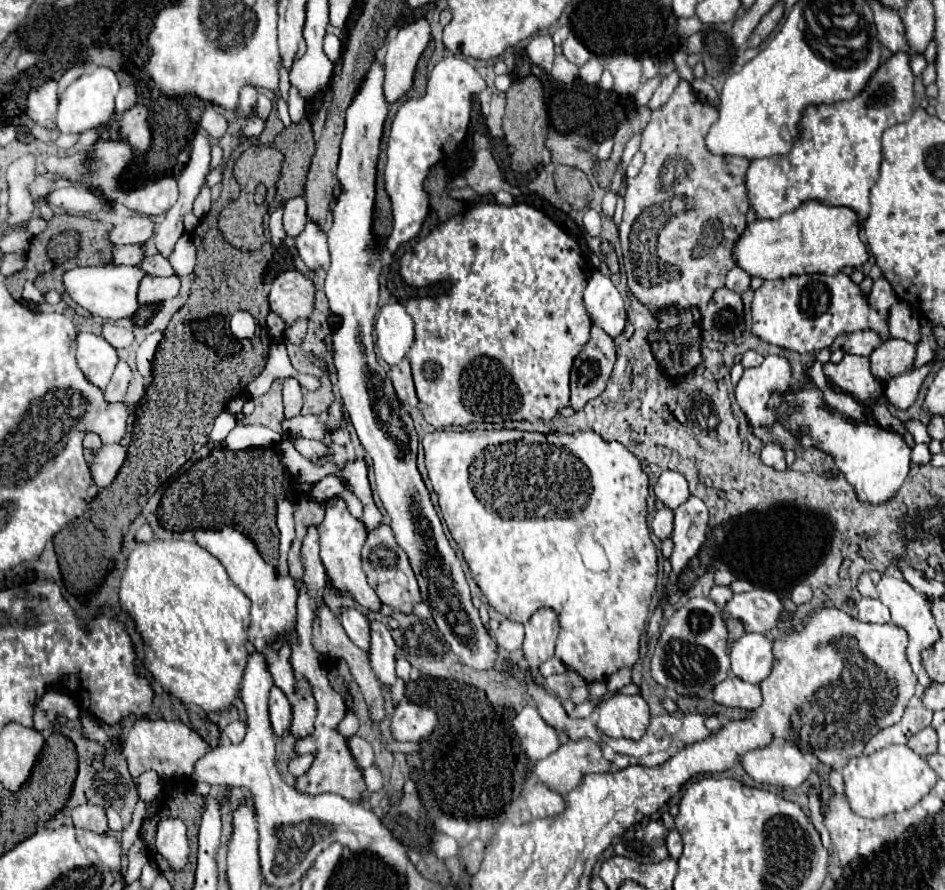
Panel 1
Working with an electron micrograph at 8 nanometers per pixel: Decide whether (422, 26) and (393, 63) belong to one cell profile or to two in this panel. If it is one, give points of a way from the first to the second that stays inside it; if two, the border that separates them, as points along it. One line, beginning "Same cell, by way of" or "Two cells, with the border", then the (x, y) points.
Same cell, by way of (414, 50)

